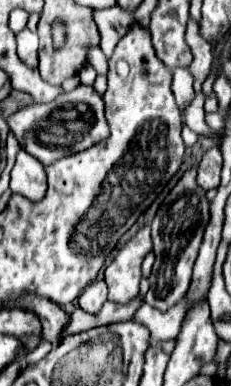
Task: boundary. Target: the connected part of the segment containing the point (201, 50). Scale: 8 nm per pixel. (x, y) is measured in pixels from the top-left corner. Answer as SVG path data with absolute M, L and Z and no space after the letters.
M191 17L188 19L185 40L193 54L193 62L189 68L194 76L194 92L198 94L202 89L203 82L212 70L211 68L214 60L212 49L210 44L200 36L199 23Z

